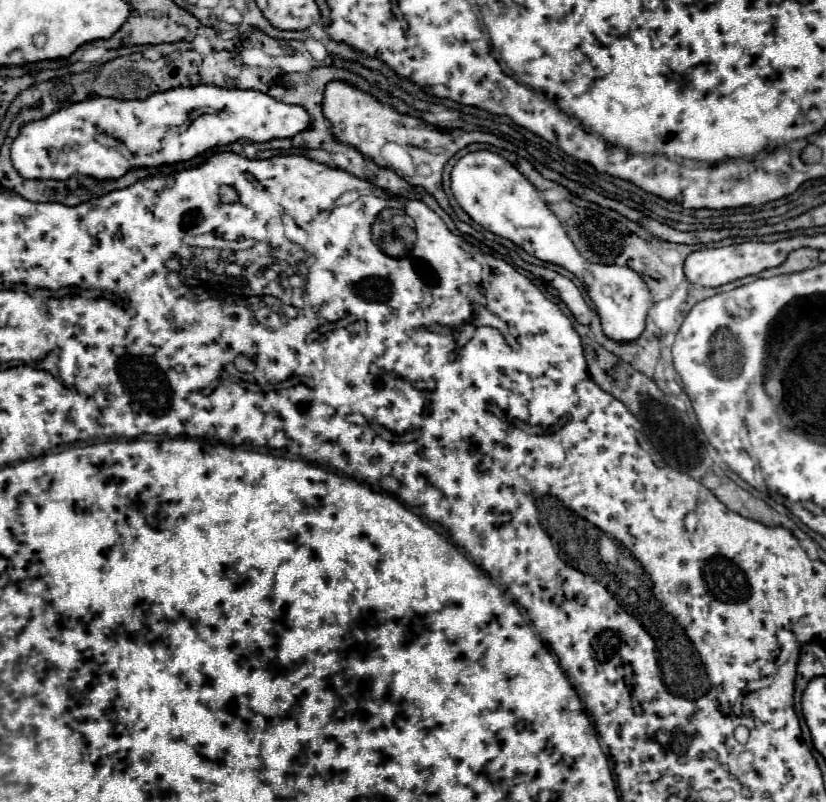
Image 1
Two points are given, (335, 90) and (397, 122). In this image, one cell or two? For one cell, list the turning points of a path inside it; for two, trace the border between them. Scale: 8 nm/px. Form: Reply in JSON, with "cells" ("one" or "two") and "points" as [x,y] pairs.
{"cells":"one","points":[[367,120],[397,120]]}

